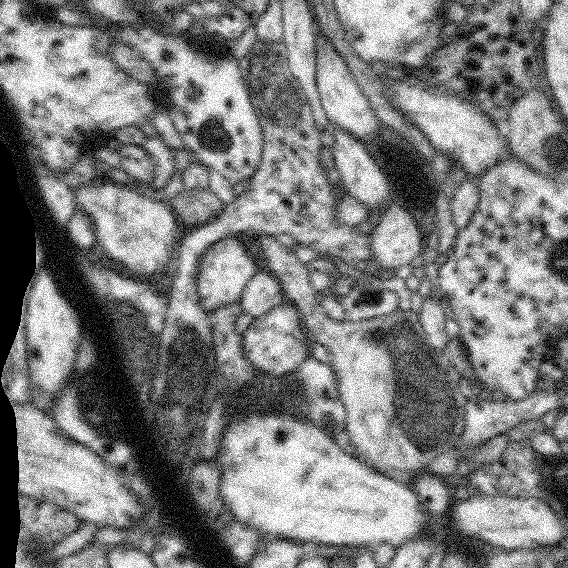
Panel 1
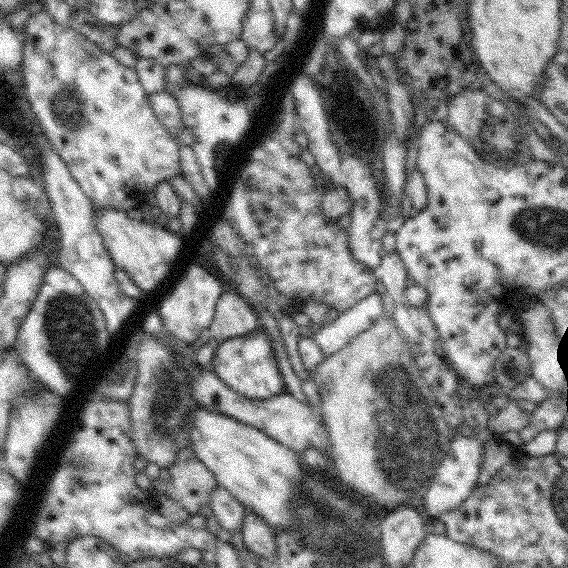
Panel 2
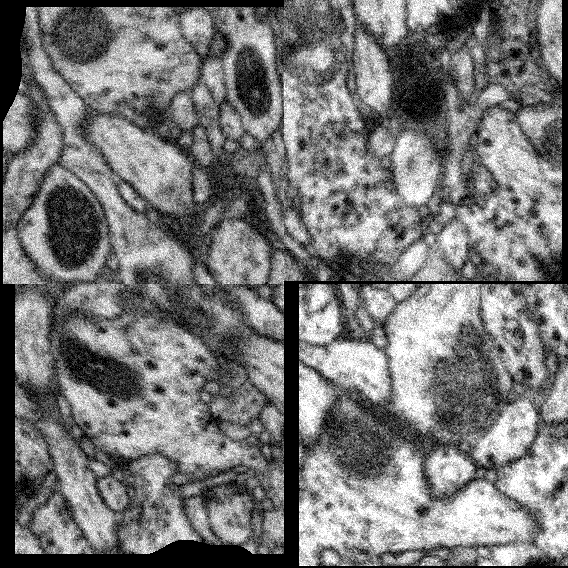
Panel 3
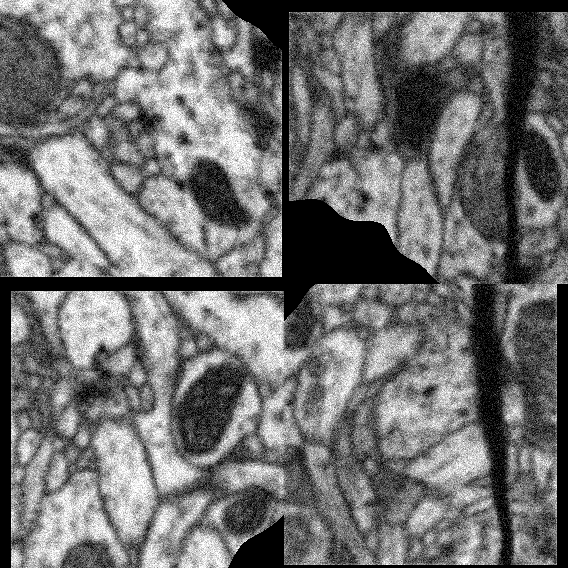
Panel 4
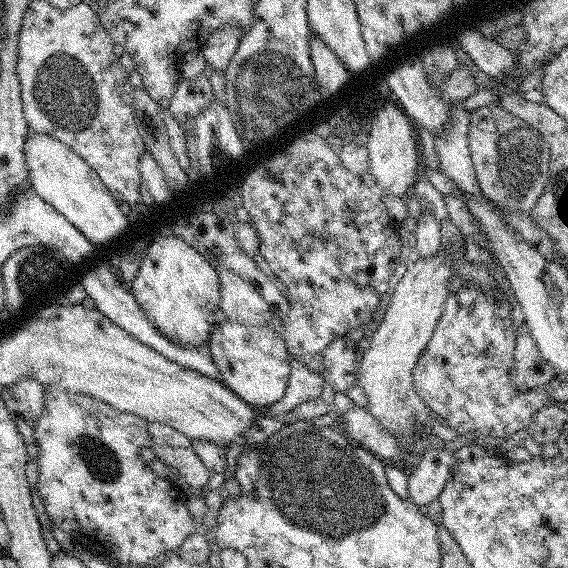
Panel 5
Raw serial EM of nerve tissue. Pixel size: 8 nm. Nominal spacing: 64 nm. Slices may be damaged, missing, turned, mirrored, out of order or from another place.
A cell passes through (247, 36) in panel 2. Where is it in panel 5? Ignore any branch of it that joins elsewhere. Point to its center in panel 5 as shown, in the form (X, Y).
(220, 48)

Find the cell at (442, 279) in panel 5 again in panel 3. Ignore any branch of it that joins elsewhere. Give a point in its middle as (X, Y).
(449, 381)

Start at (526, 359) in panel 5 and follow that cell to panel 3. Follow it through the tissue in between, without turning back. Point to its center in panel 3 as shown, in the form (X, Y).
(560, 406)

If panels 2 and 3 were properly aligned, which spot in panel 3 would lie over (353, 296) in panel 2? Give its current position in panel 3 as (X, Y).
(397, 243)

